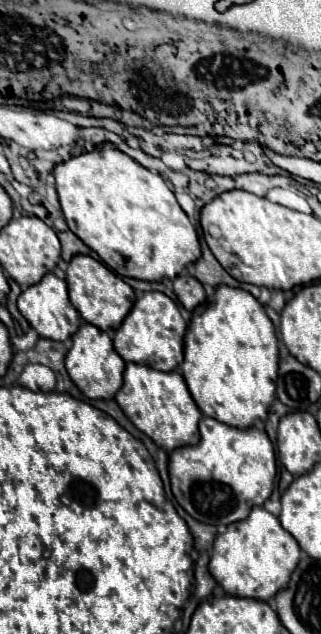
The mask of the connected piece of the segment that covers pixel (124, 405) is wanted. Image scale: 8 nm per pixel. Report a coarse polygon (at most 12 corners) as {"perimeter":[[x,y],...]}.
{"perimeter":[[127,363],[115,395],[161,449],[199,443],[183,377]]}

